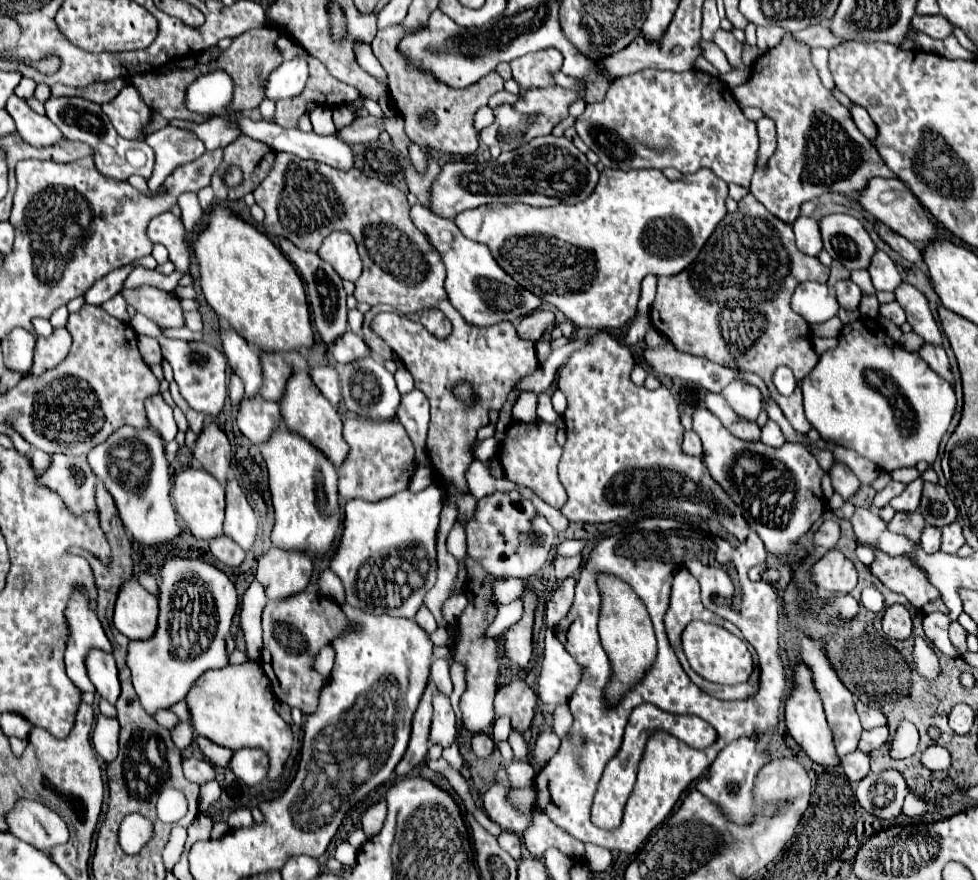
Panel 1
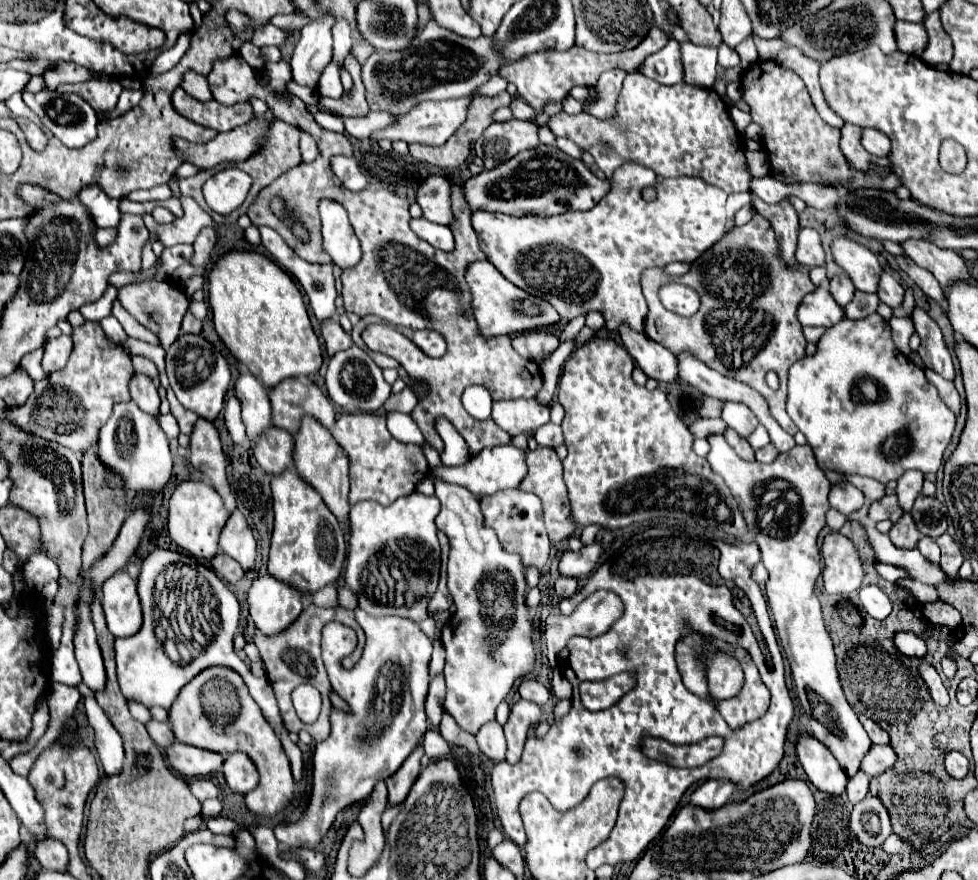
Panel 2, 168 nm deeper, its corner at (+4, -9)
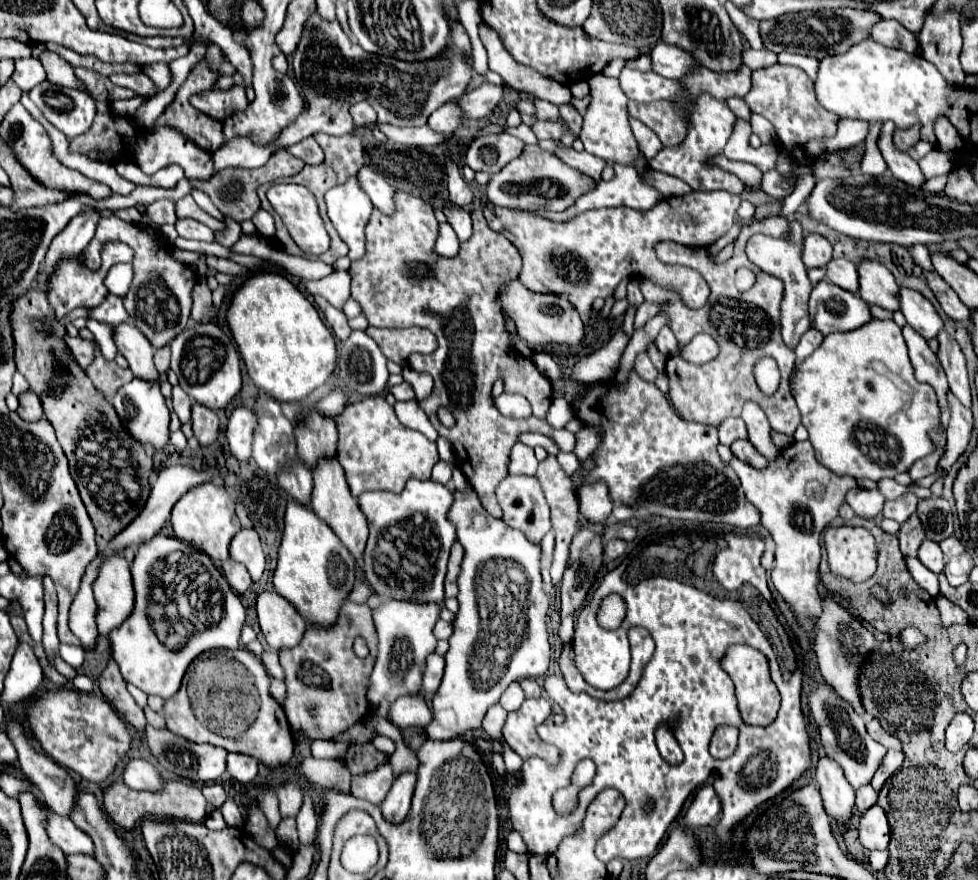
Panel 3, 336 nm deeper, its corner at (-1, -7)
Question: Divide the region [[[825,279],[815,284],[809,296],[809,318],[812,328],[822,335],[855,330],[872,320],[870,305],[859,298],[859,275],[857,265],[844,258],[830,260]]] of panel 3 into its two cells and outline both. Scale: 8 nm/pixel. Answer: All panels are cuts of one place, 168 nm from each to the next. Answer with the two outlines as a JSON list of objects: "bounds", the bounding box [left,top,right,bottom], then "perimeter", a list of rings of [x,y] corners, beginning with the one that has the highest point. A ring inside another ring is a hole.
[{"bounds":[825,258,859,295],"perimeter":[[[844,258],[830,260],[826,268],[825,280],[842,290],[858,295],[859,290],[859,275],[857,265]]]},{"bounds":[809,279,873,335],"perimeter":[[[823,279],[813,286],[809,296],[809,318],[812,328],[827,335],[855,330],[873,316],[869,303],[859,295]]]}]

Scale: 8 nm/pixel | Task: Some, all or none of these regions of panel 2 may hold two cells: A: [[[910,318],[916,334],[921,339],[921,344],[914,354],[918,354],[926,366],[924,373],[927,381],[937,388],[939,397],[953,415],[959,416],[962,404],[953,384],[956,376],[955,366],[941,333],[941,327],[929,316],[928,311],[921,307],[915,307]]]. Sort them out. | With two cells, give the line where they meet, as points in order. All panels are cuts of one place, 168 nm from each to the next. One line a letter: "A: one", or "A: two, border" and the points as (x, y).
A: two, border (925, 368), (932, 369), (945, 379), (952, 381)

